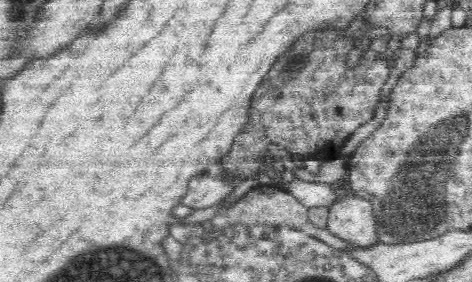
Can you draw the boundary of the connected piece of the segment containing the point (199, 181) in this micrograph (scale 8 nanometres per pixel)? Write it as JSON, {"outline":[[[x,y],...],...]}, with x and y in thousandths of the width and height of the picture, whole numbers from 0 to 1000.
{"outline":[[[415,621],[403,635],[386,727],[407,741],[432,741],[477,706],[496,670],[496,635],[470,635],[449,621]]]}

